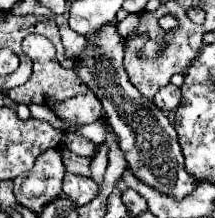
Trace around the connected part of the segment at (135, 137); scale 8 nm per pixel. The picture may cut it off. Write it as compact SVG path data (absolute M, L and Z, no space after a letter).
M104 25L98 35L88 37L88 49L76 59L76 69L80 79L92 89L92 93L100 99L102 111L114 129L122 151L126 153L128 167L154 187L156 191L166 191L166 195L174 195L174 199L182 199L194 191L194 179L184 169L184 157L178 145L176 131L162 109L154 105L154 101L144 99L138 89L128 81L126 69L122 65L124 59L124 43L116 33L116 25Z

